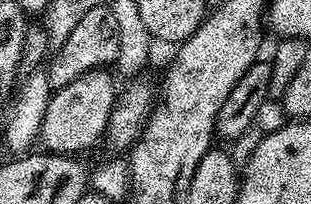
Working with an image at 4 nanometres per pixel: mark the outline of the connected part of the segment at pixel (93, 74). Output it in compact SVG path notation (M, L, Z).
M90 70L85 76L77 76L73 84L65 84L65 88L52 93L49 108L45 108L45 120L41 120L39 129L39 138L50 153L79 156L82 150L89 149L98 138L106 135L111 109L117 101L116 75L107 73L111 72Z

